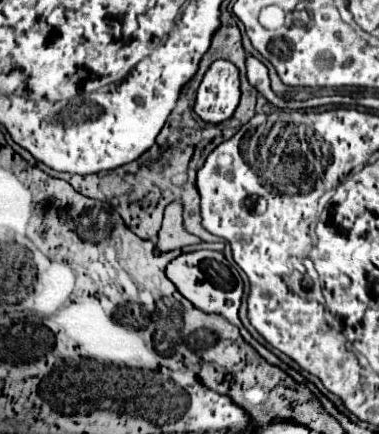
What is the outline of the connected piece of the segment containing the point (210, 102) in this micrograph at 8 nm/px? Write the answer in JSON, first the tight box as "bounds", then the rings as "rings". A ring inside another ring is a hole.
{"bounds":[194,60,240,124],"rings":[[[216,60],[198,88],[194,112],[210,124],[220,124],[232,118],[240,100],[238,68],[228,60]]]}

